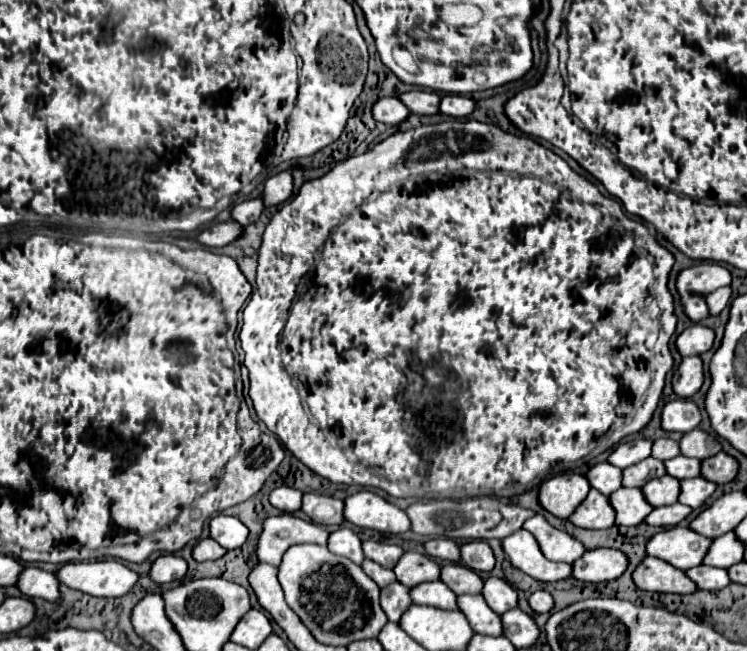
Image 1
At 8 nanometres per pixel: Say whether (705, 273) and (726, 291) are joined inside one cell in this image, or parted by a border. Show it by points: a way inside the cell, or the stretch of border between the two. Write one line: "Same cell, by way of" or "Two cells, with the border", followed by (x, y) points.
Two cells, with the border (711, 316), (708, 308), (708, 303), (706, 302), (707, 297), (712, 292), (714, 292), (714, 290), (717, 290), (722, 286), (730, 285)

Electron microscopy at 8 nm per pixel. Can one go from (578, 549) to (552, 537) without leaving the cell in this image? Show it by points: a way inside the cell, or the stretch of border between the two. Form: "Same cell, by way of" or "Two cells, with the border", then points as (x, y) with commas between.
Same cell, by way of (564, 544)

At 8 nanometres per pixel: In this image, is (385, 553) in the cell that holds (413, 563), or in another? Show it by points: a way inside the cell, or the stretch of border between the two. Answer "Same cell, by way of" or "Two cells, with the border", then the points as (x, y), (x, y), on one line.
Two cells, with the border (393, 569), (396, 567), (398, 560), (400, 560), (400, 558), (405, 554), (406, 549)

